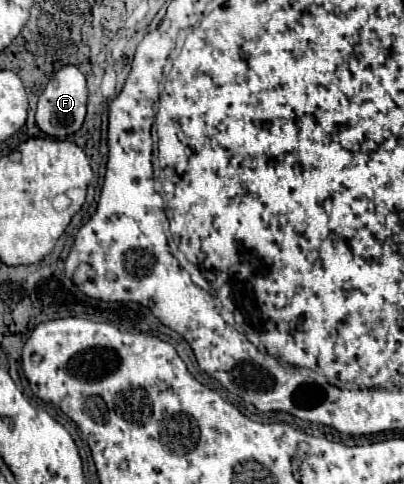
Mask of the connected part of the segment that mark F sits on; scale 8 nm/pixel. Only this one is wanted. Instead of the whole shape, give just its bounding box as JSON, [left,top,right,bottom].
[36,66,88,140]

